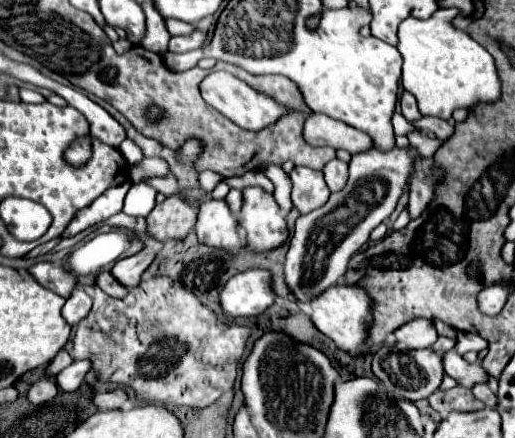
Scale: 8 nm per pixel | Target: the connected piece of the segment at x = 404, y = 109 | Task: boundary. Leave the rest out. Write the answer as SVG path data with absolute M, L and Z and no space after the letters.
M403 91L399 101L401 101L401 113L405 115L407 121L415 121L415 119L421 117L421 113L417 109L417 101L415 101L415 97L409 91Z

